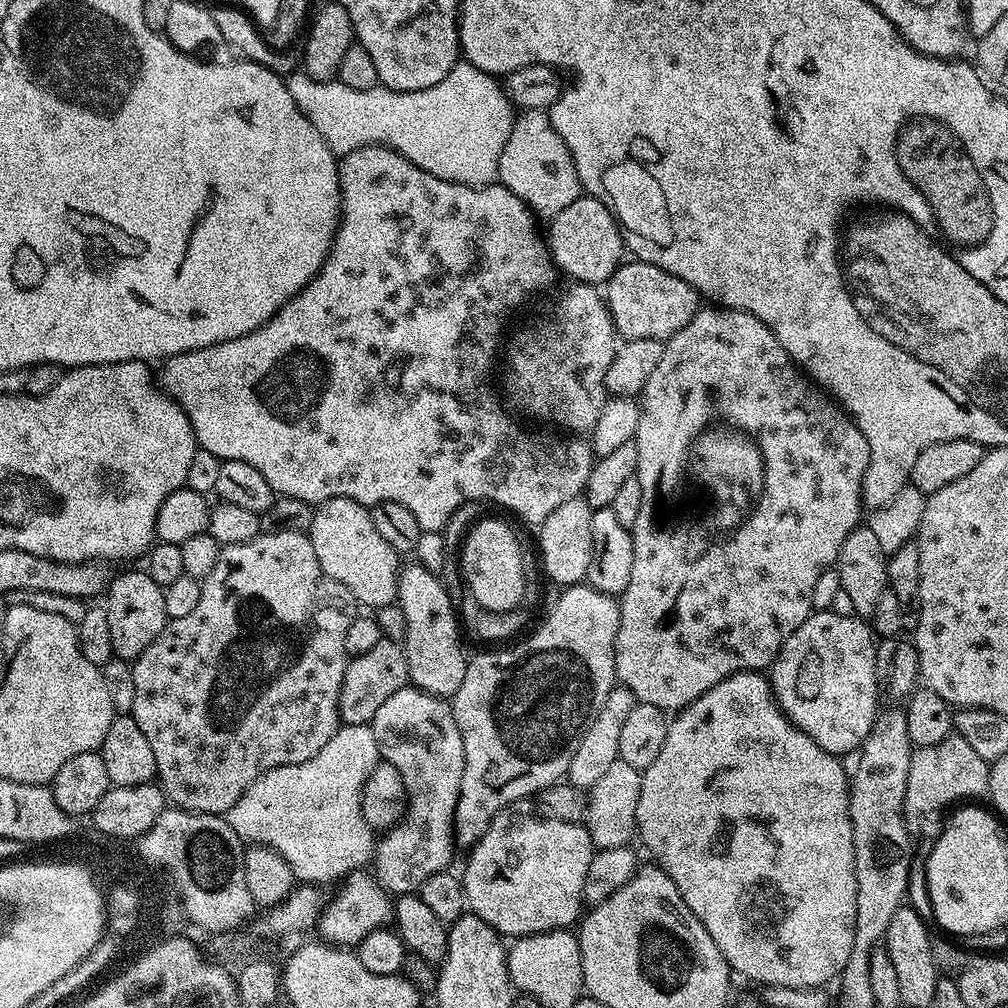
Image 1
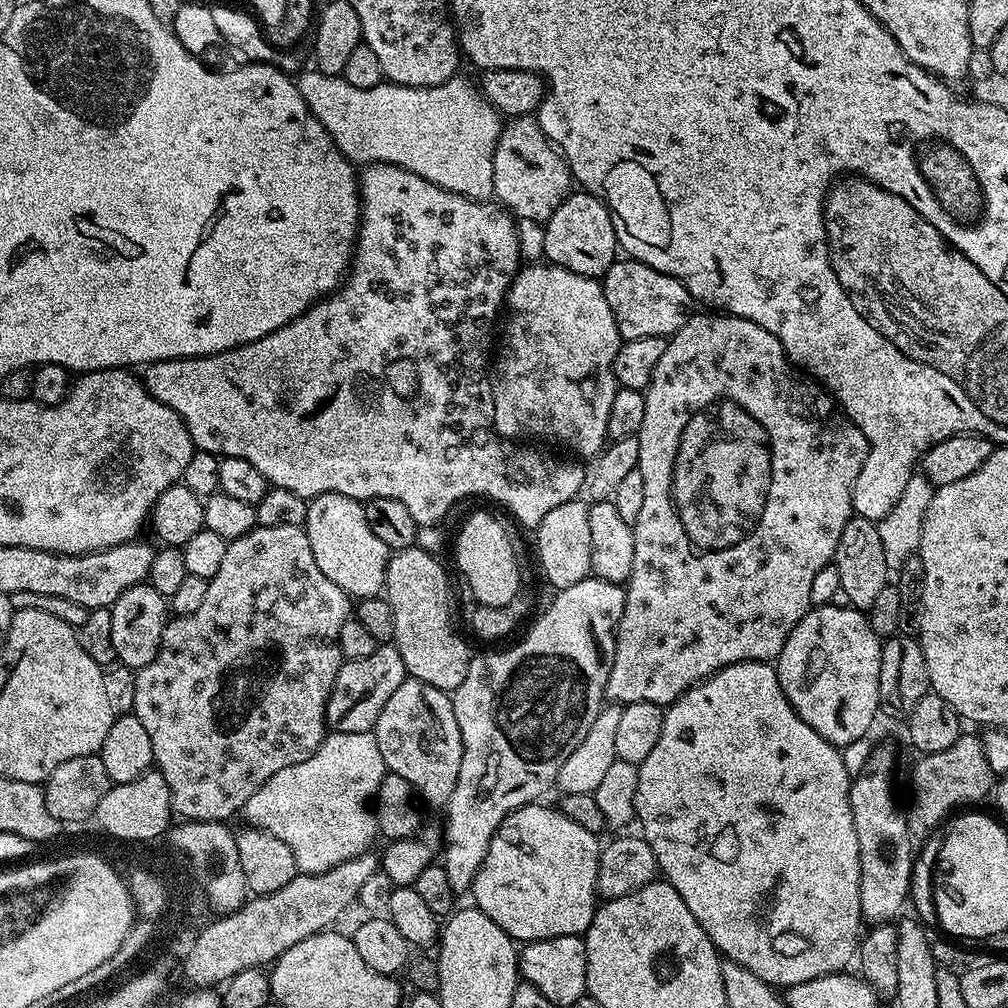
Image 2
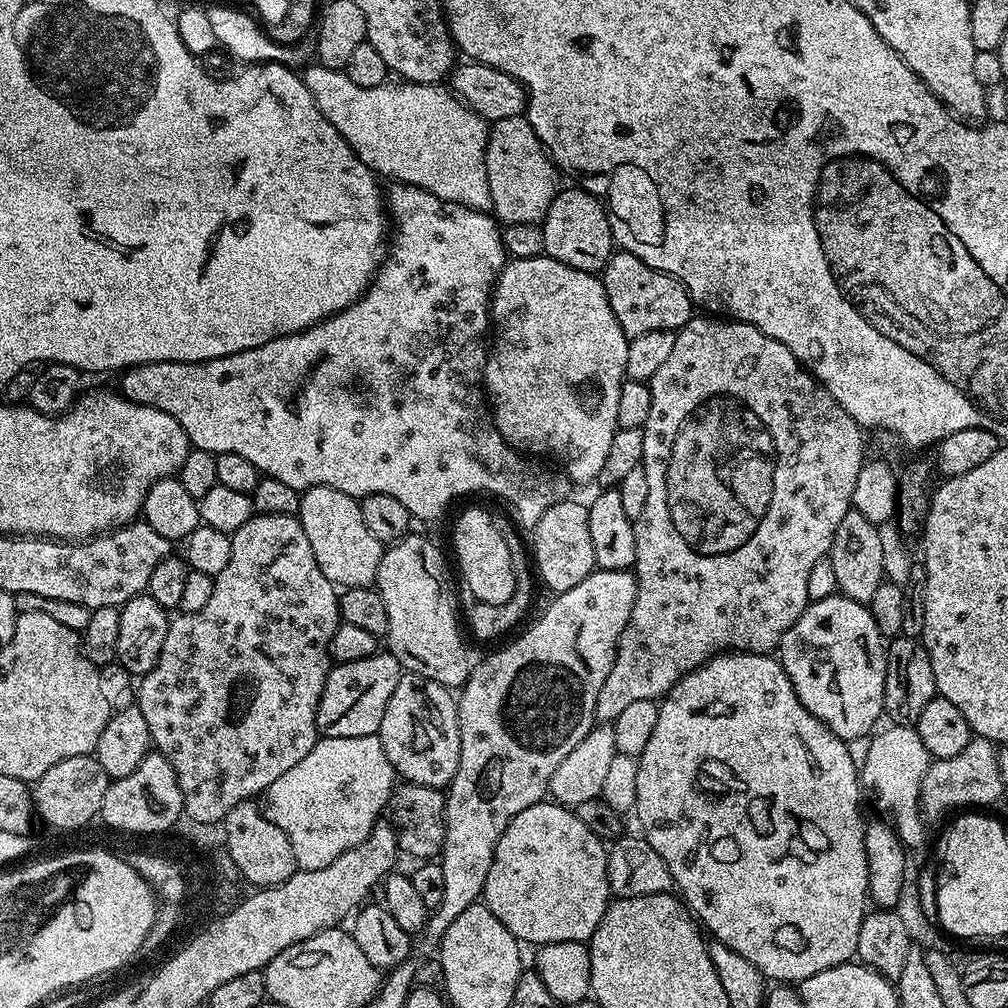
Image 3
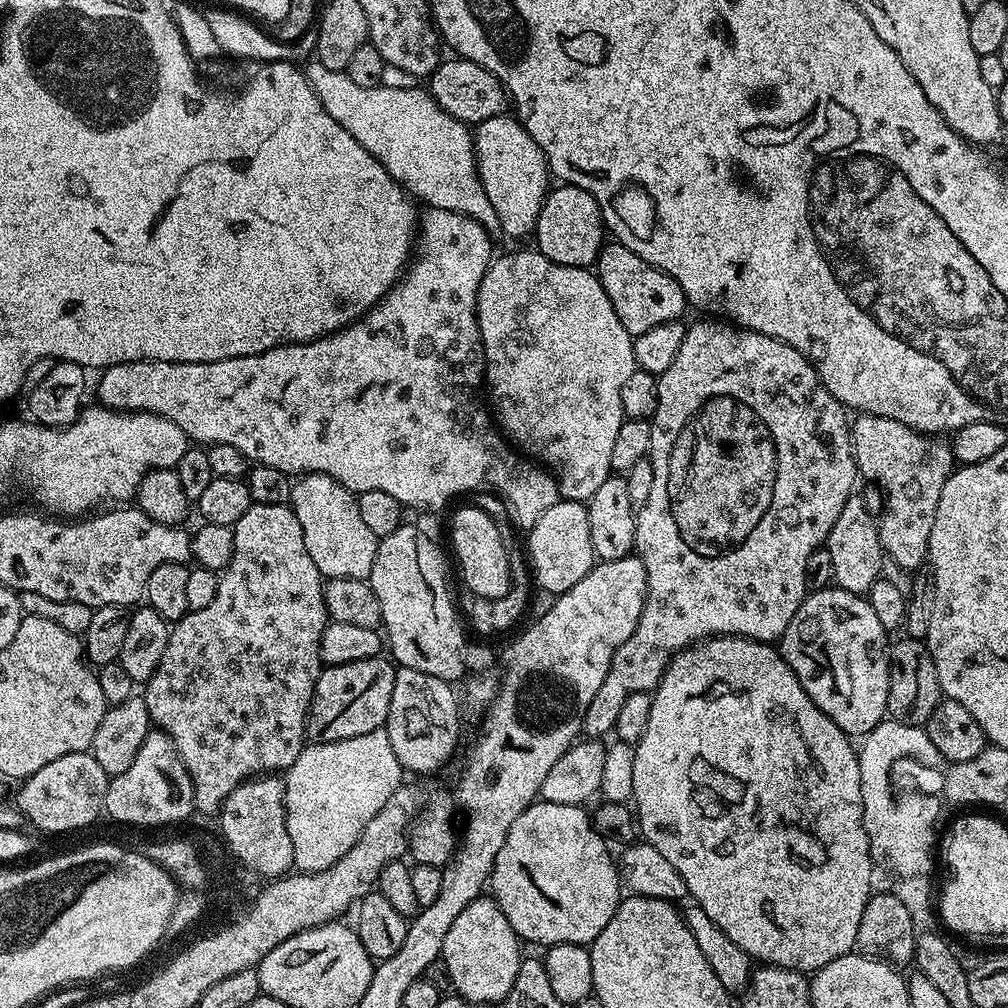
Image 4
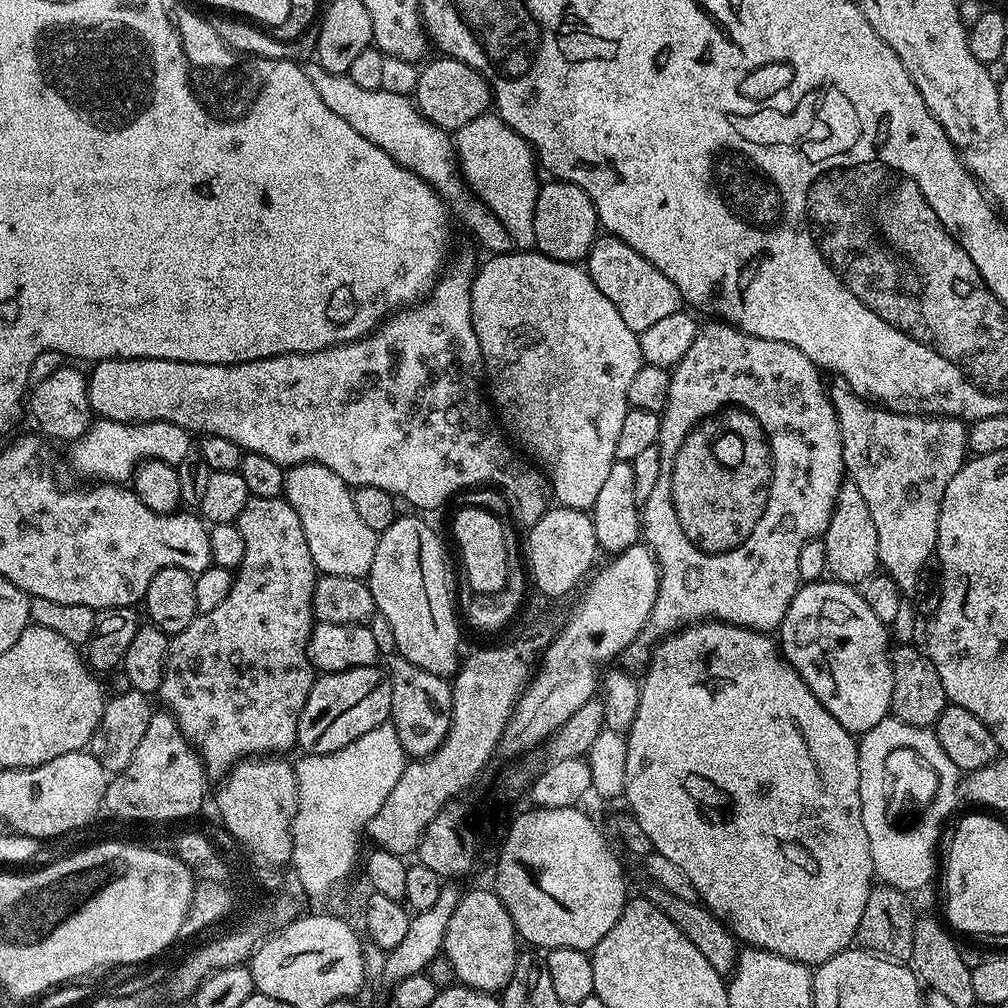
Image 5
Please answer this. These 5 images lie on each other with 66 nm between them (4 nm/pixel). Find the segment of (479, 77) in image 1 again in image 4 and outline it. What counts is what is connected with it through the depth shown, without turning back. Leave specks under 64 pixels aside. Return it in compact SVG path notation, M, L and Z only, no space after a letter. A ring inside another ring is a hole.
M308 62L303 65L303 74L310 82L314 94L318 94L318 102L382 166L393 176L399 184L417 201L425 200L423 203L430 208L441 208L442 210L454 210L458 214L466 214L474 218L474 222L481 224L488 231L489 236L496 238L501 235L498 214L494 214L494 206L490 206L490 198L486 198L486 190L482 190L480 175L476 172L476 147L472 145L473 129L465 124L463 120L454 118L434 102L431 92L423 87L417 86L381 86L379 88L363 88L355 82L350 82L347 71L331 72L326 70L319 62Z

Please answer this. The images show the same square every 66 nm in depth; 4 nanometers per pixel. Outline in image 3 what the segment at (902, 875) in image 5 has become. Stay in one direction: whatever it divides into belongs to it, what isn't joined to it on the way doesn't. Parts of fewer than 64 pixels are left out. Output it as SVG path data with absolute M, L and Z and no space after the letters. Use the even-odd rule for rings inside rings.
M888 726L885 732L879 732L867 741L868 753L864 756L864 764L862 760L862 784L865 789L872 788L877 806L893 816L891 819L901 842L909 849L916 848L924 840L926 827L918 803L918 780L926 774L930 757L915 727Z

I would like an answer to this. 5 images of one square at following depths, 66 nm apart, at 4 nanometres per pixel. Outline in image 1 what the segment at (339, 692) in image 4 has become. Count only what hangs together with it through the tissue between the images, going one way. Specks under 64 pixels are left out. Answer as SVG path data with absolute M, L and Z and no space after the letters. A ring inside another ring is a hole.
M381 638L378 646L366 650L366 654L353 656L348 661L338 698L341 721L344 724L371 725L374 714L378 714L378 706L382 706L382 702L390 698L390 694L408 683L408 667L403 647L397 641Z

